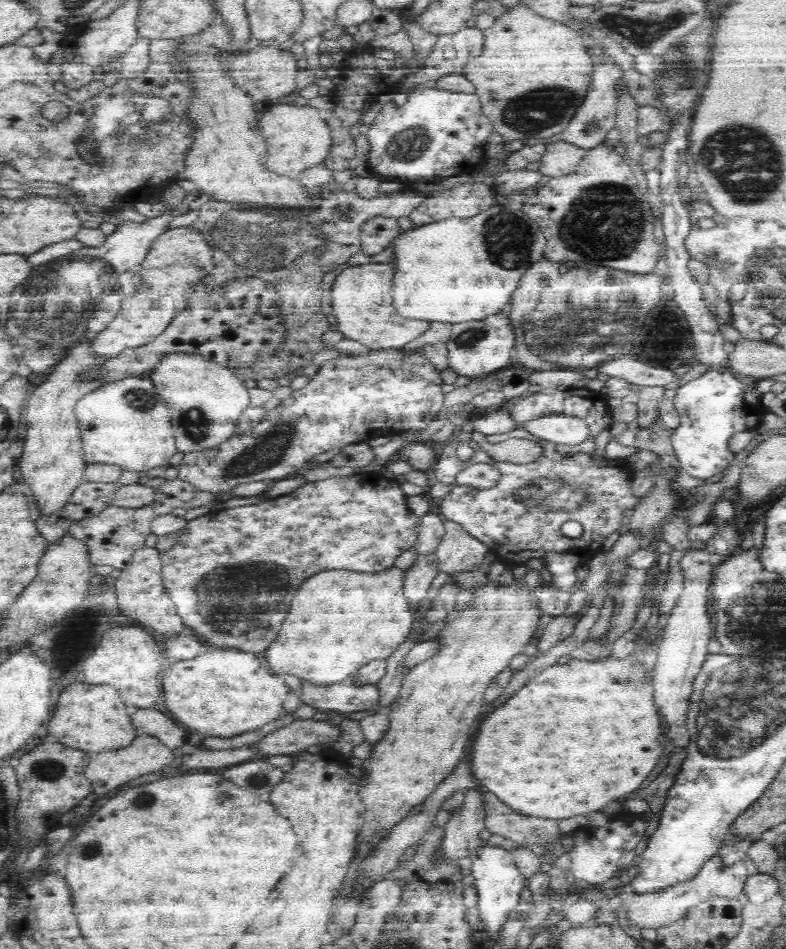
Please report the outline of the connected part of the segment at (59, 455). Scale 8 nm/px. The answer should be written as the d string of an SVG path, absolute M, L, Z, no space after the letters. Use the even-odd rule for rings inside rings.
M90 339L89 342L80 343L73 348L70 354L55 366L50 376L37 384L26 400L24 423L30 428L26 432L26 442L20 440L24 448L22 454L17 456L16 465L20 470L20 480L31 492L32 519L35 524L39 519L54 516L66 507L76 488L84 483L85 468L88 464L80 448L81 436L76 419L72 416L72 408L80 396L84 396L84 393L90 392L92 388L98 388L100 384L77 382L77 376L84 367L106 358L90 352L89 344Z

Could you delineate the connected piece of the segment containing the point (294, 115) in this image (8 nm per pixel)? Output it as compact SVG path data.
M279 103L272 105L268 110L262 111L264 114L260 116L260 134L264 137L266 156L264 159L265 167L278 173L280 176L290 177L300 183L300 174L311 166L320 164L326 156L328 156L332 141L330 129L325 123L323 112L315 107L296 106L294 104Z

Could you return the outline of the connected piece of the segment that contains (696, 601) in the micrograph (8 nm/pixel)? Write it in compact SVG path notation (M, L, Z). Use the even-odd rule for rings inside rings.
M692 550L686 552L680 560L680 568L684 575L682 592L678 594L676 606L666 618L654 668L654 700L660 706L664 722L670 726L672 740L676 740L676 744L686 744L678 746L678 749L682 750L688 748L686 722L690 700L695 690L694 684L706 658L710 655L708 642L712 640L712 626L707 612L707 592L715 577L716 566L710 563L709 556L710 554L703 550Z

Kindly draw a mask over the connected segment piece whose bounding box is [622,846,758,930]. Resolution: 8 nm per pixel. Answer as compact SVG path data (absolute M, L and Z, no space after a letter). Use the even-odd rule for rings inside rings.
M744 847L721 848L714 856L707 858L692 876L667 884L652 892L635 893L625 890L622 901L627 903L628 922L636 928L653 928L676 919L687 908L698 904L709 896L742 897L743 888L749 876L758 873L756 863L746 856Z

